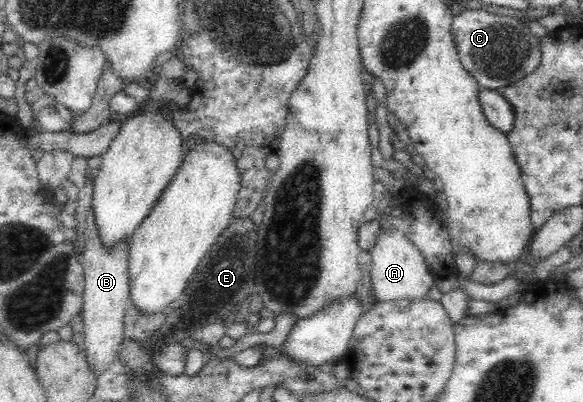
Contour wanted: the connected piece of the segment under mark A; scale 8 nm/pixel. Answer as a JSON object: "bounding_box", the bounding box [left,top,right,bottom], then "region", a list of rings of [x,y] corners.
{"bounding_box":[369,230,434,303],"region":[[[386,230],[380,232],[376,245],[369,251],[372,261],[370,264],[370,285],[371,285],[371,299],[374,303],[382,303],[394,300],[423,300],[428,298],[428,293],[434,286],[432,274],[430,274],[429,267],[426,265],[426,260],[422,253],[410,242],[408,238],[398,230]]]}

